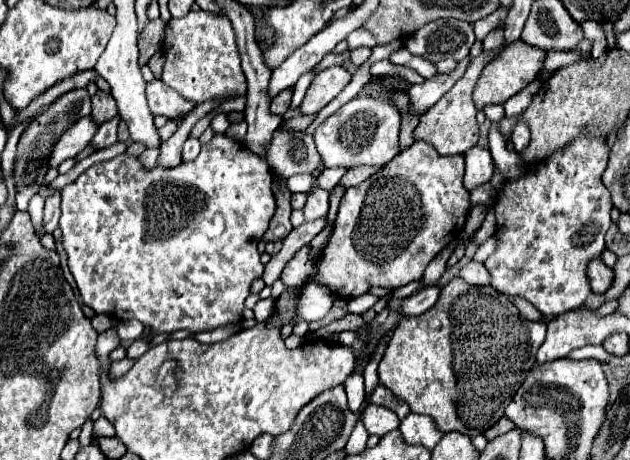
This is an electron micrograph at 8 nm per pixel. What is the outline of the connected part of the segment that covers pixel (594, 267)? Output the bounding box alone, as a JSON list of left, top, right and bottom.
[587,258,613,294]

